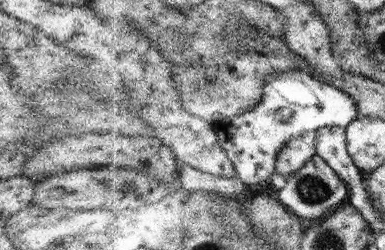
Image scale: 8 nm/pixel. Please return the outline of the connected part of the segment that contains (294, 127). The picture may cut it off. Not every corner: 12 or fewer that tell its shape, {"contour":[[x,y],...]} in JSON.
{"contour":[[293,69],[254,109],[216,124],[248,185],[268,182],[289,142],[348,127],[354,96]]}

